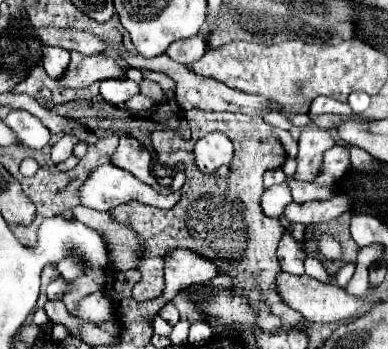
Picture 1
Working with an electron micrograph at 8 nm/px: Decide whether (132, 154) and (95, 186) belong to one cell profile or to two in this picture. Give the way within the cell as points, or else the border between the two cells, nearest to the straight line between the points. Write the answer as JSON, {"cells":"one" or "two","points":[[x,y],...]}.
{"cells":"two","points":[[111,163],[119,168],[123,168],[127,172],[132,172],[133,176],[136,176],[139,180],[152,187]]}

